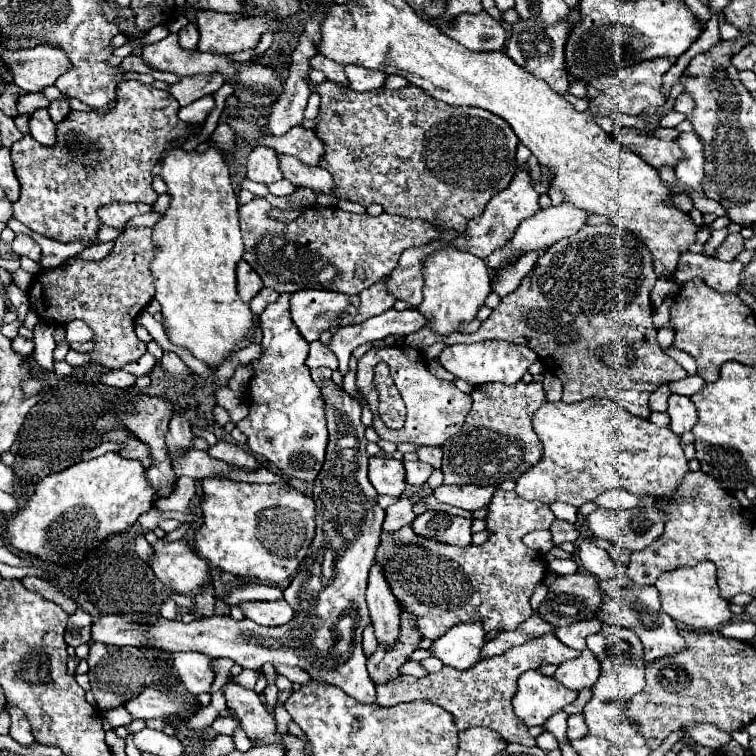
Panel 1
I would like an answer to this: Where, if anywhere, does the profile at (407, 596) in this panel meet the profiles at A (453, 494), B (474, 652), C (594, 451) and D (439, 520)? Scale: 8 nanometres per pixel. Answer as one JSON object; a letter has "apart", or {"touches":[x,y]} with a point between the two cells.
{"A":{"touches":[491,497]},"B":{"touches":[461,623]},"C":{"touches":[529,499]},"D":{"touches":[436,540]}}

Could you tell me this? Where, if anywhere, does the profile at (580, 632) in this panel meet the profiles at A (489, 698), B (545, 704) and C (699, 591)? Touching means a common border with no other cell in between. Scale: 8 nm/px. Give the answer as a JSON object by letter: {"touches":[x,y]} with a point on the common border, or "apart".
{"A":{"touches":[564,643]},"B":"apart","C":"apart"}

